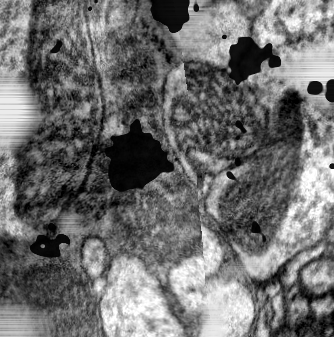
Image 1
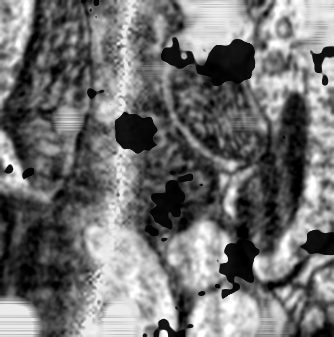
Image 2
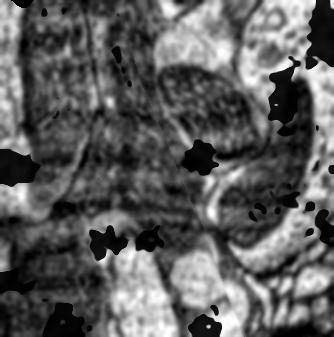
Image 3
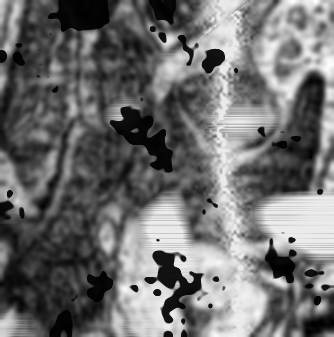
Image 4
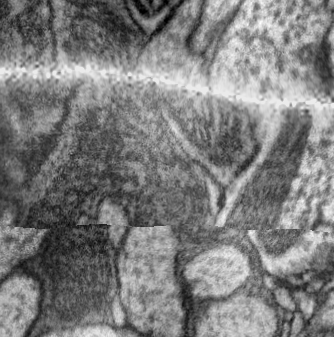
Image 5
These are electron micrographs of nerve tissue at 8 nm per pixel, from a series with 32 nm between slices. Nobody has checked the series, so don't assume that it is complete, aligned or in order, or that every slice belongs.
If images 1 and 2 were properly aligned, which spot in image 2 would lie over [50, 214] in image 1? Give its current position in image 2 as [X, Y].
[57, 189]

